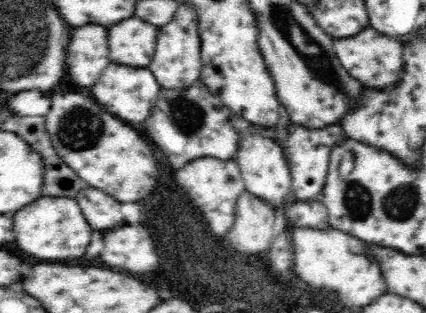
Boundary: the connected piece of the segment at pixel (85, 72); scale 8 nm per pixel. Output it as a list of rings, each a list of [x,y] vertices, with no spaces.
[[[87,25],[73,31],[67,45],[67,71],[77,85],[92,88],[109,63],[105,27]]]

